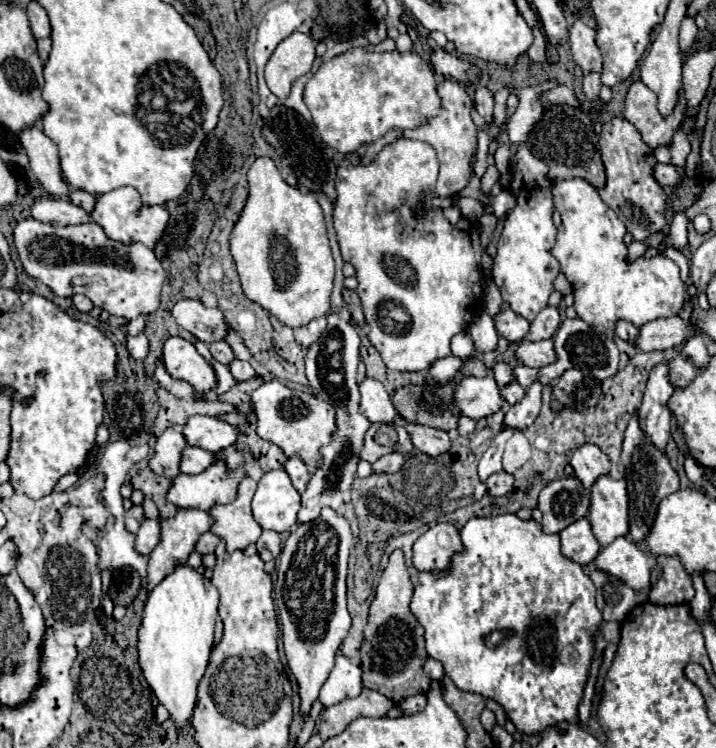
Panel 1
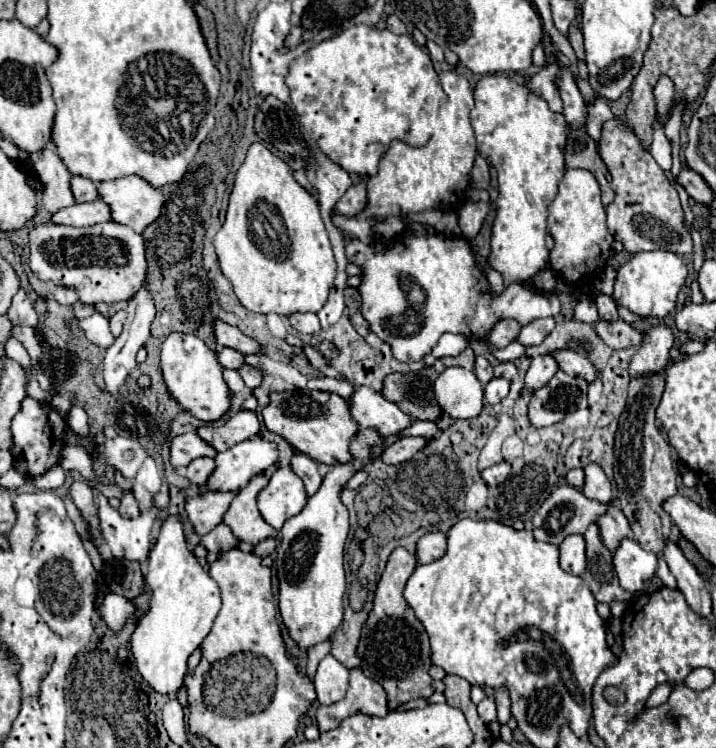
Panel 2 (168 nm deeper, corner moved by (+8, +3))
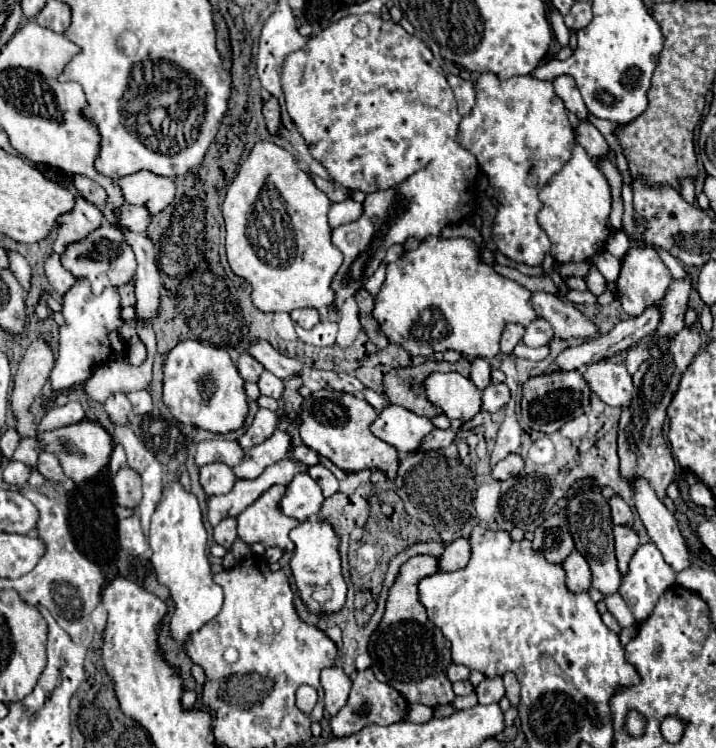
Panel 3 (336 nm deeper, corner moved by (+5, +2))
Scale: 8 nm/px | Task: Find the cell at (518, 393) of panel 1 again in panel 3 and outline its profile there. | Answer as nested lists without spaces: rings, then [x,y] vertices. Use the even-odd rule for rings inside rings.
[[[505,383],[489,385],[483,391],[483,409],[489,411],[489,413],[499,411],[507,401],[509,401],[509,387]]]

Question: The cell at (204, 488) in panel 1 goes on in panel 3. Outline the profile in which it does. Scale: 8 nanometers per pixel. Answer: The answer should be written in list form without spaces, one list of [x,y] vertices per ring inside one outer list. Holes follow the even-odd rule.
[[[277,429],[261,445],[251,447],[243,455],[243,461],[231,469],[237,479],[257,479],[265,471],[265,467],[285,459],[289,449],[291,449],[291,435],[283,429]]]

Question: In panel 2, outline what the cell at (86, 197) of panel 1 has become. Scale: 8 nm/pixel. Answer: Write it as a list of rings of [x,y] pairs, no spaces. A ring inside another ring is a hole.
[[[72,176],[70,186],[72,186],[76,202],[94,202],[100,198],[96,184],[84,176]]]

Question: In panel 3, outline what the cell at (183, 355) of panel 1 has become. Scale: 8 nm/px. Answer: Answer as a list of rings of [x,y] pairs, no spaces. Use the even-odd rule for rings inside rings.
[[[185,339],[169,351],[163,373],[163,403],[177,421],[191,423],[213,433],[229,433],[243,425],[247,415],[247,395],[243,379],[225,349]]]

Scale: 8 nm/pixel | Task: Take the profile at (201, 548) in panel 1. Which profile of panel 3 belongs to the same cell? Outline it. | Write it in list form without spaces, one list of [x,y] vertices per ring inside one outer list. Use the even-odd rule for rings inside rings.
[[[227,517],[223,519],[215,529],[213,529],[213,539],[217,545],[225,547],[225,549],[231,549],[235,539],[237,539],[237,521],[233,517]]]

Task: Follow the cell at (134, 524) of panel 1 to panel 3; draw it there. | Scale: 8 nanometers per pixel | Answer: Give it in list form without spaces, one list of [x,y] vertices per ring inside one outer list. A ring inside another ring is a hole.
[[[119,469],[113,477],[113,491],[117,505],[127,509],[137,509],[141,503],[141,477],[131,469]]]

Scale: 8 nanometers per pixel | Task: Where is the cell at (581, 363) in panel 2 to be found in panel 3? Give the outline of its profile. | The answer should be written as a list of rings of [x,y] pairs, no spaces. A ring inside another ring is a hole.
[[[609,359],[587,365],[583,379],[601,401],[611,407],[627,407],[631,401],[631,375],[623,363],[613,363]]]

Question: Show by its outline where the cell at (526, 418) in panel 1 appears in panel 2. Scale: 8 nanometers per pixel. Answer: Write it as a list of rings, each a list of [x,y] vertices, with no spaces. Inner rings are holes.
[[[544,354],[544,356],[538,356],[532,360],[526,376],[524,376],[524,388],[530,388],[530,390],[538,390],[542,388],[544,384],[548,384],[548,380],[560,370],[560,366],[556,364],[554,356],[550,354]]]

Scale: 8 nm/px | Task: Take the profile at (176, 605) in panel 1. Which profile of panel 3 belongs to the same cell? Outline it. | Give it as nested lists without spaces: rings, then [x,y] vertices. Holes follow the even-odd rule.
[[[179,481],[169,483],[151,517],[149,545],[153,551],[151,565],[155,569],[157,581],[169,589],[175,603],[175,611],[169,621],[169,635],[177,647],[183,647],[187,639],[205,623],[209,623],[223,607],[223,589],[213,581],[205,543],[207,531],[203,527],[201,509],[195,495],[185,491]]]

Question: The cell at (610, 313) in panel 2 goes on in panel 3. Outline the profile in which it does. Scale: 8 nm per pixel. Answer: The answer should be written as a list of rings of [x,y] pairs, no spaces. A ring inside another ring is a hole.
[[[591,267],[591,271],[589,271],[589,275],[587,275],[587,287],[589,287],[589,291],[593,293],[593,295],[603,295],[605,293],[605,289],[607,289],[607,281],[605,281],[605,277],[597,271],[597,267]]]

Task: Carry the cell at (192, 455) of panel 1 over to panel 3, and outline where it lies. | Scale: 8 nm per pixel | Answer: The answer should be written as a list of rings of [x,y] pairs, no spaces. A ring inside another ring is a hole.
[[[209,463],[199,469],[199,481],[207,495],[223,495],[223,493],[231,491],[237,477],[231,473],[231,467],[227,467],[227,465]]]

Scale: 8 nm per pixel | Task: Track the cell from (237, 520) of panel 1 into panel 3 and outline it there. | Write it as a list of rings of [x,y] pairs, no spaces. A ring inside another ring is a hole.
[[[273,485],[267,489],[255,503],[243,509],[237,515],[239,539],[245,543],[261,543],[263,547],[281,547],[291,551],[295,545],[289,539],[289,531],[299,523],[291,517],[279,513],[279,497],[283,495],[285,485]]]

